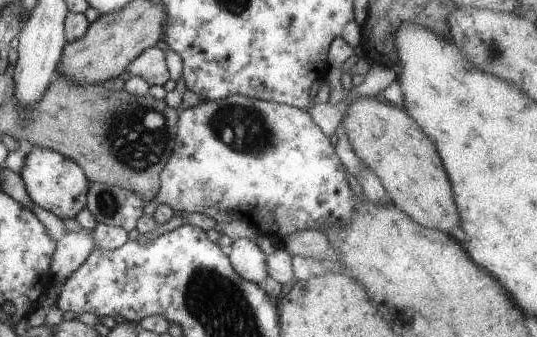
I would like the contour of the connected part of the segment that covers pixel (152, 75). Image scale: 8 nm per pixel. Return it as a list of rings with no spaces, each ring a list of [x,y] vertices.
[[[150,46],[126,68],[130,76],[137,76],[146,80],[150,86],[158,84],[163,86],[170,79],[168,66],[166,66],[166,56],[164,51],[158,46]]]

